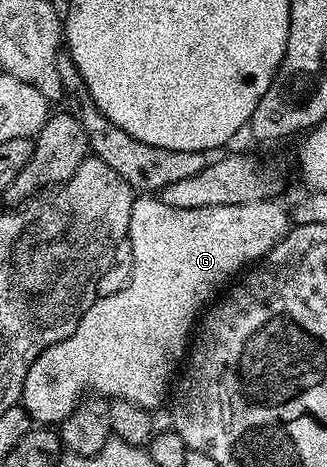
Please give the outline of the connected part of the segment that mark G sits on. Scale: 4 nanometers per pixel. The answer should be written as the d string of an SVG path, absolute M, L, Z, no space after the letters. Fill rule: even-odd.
M158 196L135 197L134 203L132 204L132 216L128 224L128 232L126 233L126 237L132 248L130 282L124 288L120 288L120 292L116 292L112 296L98 297L92 304L92 308L88 308L88 312L84 312L80 324L76 324L76 332L72 332L72 336L68 336L64 340L52 344L30 365L28 376L24 380L20 404L30 413L31 419L38 424L61 424L74 411L79 402L91 392L107 400L131 402L137 406L143 406L148 411L154 410L155 407L161 407L167 401L166 389L169 386L171 389L172 379L175 377L180 363L187 357L188 343L191 341L192 331L195 329L200 315L207 309L208 303L235 275L253 266L259 258L263 258L285 236L286 231L290 229L291 225L287 207L285 205L282 207L278 203L278 200L253 202L252 204L228 204L227 206L217 206L216 208L171 208L170 205L164 204L161 197Z

